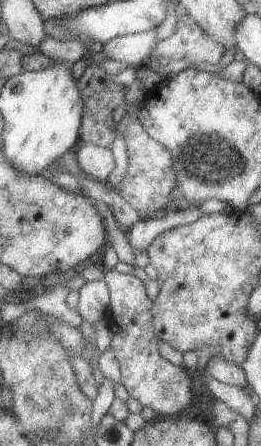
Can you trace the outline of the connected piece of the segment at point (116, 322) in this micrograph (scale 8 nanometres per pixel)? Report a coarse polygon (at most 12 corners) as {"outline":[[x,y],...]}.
{"outline":[[105,269],[109,348],[130,398],[156,417],[193,402],[190,372],[157,352],[151,302]]}

